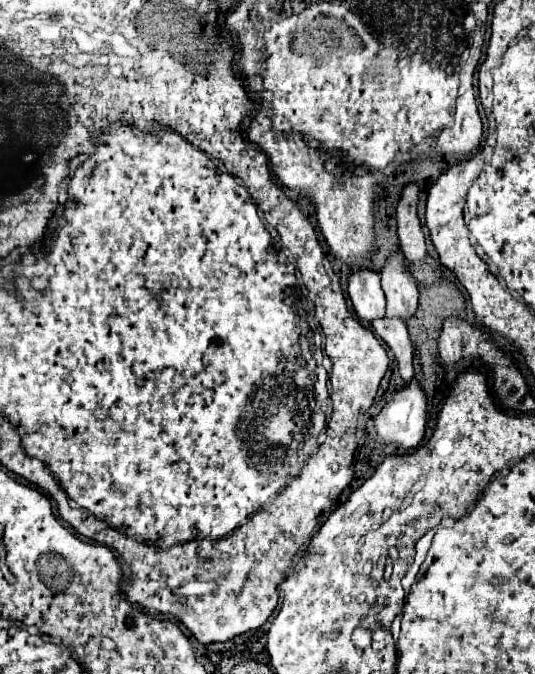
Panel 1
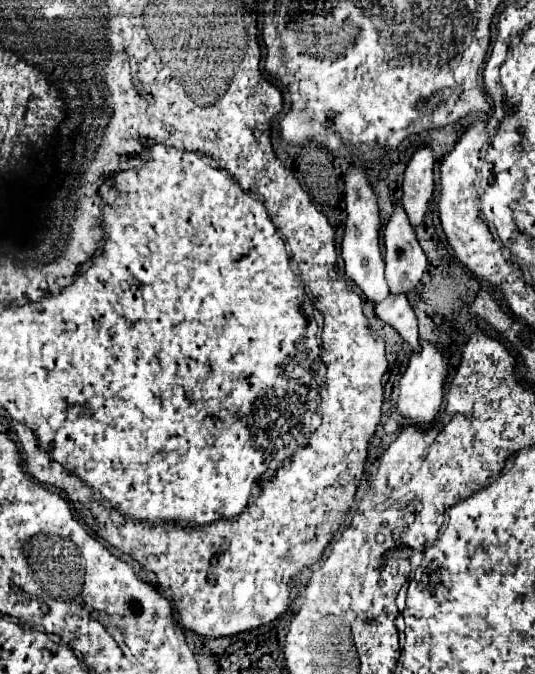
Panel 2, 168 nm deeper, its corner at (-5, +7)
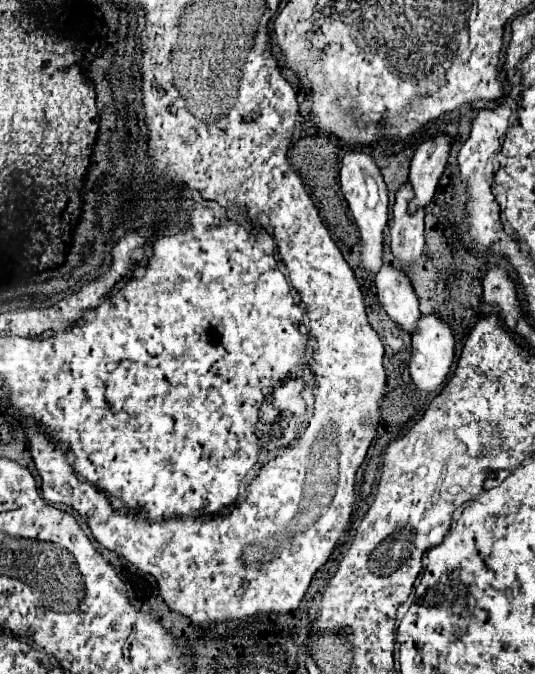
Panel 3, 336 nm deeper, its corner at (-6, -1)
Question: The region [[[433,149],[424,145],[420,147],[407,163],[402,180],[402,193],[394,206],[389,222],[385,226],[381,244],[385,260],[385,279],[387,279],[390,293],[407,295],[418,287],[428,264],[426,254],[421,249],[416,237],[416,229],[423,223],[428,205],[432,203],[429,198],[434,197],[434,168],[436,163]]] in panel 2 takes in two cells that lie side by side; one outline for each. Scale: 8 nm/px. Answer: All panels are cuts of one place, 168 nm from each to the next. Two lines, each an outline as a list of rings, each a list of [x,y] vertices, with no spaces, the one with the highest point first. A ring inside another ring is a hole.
[[[424,145],[412,155],[404,172],[400,200],[414,229],[423,223],[428,205],[432,203],[429,198],[435,196],[433,165],[436,160],[433,149]]]
[[[400,199],[396,202],[394,209],[381,237],[385,260],[385,279],[387,279],[390,293],[407,295],[410,291],[414,291],[415,287],[418,287],[419,281],[426,273],[428,261],[424,250],[421,249],[419,241],[417,241],[416,229],[411,225]]]

